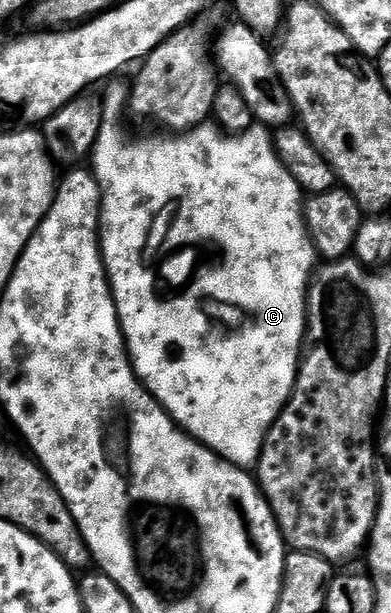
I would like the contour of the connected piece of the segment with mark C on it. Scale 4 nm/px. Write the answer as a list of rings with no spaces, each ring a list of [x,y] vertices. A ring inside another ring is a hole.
[[[215,123],[199,124],[182,131],[161,132],[156,137],[139,137],[134,141],[127,137],[121,126],[108,124],[93,150],[93,172],[99,188],[103,190],[103,203],[99,207],[103,266],[108,269],[111,265],[195,265],[195,257],[203,257],[203,265],[195,265],[195,273],[173,273],[173,289],[121,289],[119,293],[139,295],[116,295],[119,325],[123,328],[123,340],[127,343],[127,355],[131,358],[135,374],[156,401],[171,414],[175,424],[231,464],[251,467],[258,462],[271,424],[279,418],[279,412],[287,406],[287,400],[295,390],[295,378],[299,375],[301,354],[305,349],[307,298],[317,269],[315,245],[307,231],[305,193],[284,167],[272,130],[264,124],[256,123],[243,133],[224,131]]]

